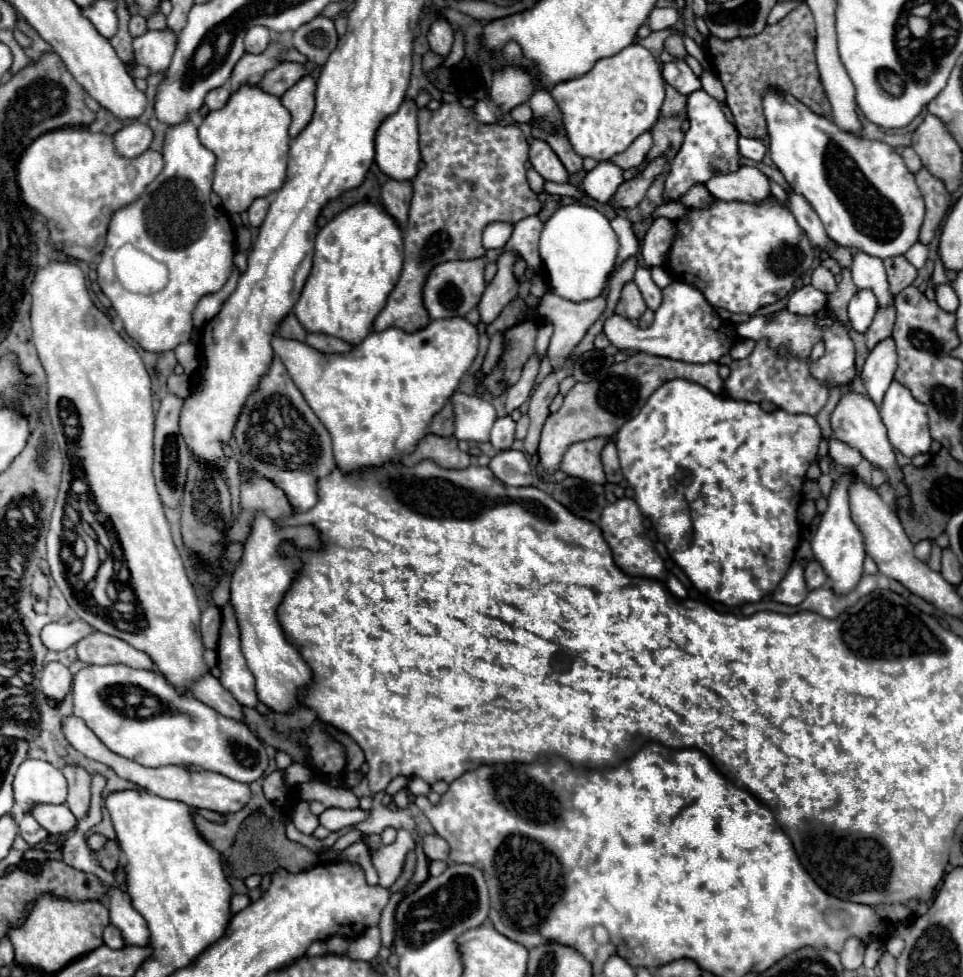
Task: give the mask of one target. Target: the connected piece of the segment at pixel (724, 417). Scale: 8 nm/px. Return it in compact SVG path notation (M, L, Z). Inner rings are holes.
M676 378L662 384L614 440L622 474L636 492L642 514L654 518L660 542L704 596L726 606L740 606L758 602L776 588L788 572L800 540L796 518L800 490L822 440L814 416L784 410L764 412L758 404L718 396L700 384Z

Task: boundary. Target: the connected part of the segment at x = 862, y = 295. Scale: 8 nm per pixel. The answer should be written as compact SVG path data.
M860 290L848 304L848 316L850 316L850 324L858 334L866 334L866 330L870 328L874 316L876 316L878 304L876 298L870 290Z

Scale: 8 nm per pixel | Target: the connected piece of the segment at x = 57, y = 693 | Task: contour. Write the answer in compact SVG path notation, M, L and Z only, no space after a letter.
M50 662L44 666L42 670L42 678L40 678L40 686L42 686L42 692L50 698L50 700L64 700L66 694L70 692L72 688L72 674L70 670L60 664L60 662Z

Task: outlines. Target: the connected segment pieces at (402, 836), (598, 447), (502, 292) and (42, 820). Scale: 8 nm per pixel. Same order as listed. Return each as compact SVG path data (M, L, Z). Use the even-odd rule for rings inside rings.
M398 830L398 838L394 844L382 846L380 852L378 850L372 852L372 864L380 876L382 888L390 888L396 882L396 878L402 872L404 858L412 848L414 848L414 836L408 830ZM378 858L380 858L380 864L384 866L378 866Z
M592 438L592 440L572 444L568 448L560 468L568 476L588 480L588 482L594 482L594 484L606 484L604 468L602 468L602 462L600 462L600 452L602 452L606 442L608 442L606 438Z
M504 252L498 258L498 272L494 276L494 280L486 286L482 300L478 304L478 312L480 312L480 320L484 324L492 324L498 314L516 298L518 294L518 282L512 274L512 264L518 258L518 254L514 252Z
M58 804L58 806L34 806L32 808L32 816L36 818L36 822L46 828L52 836L68 836L78 820L74 818L74 814L70 812L70 808L66 804Z

